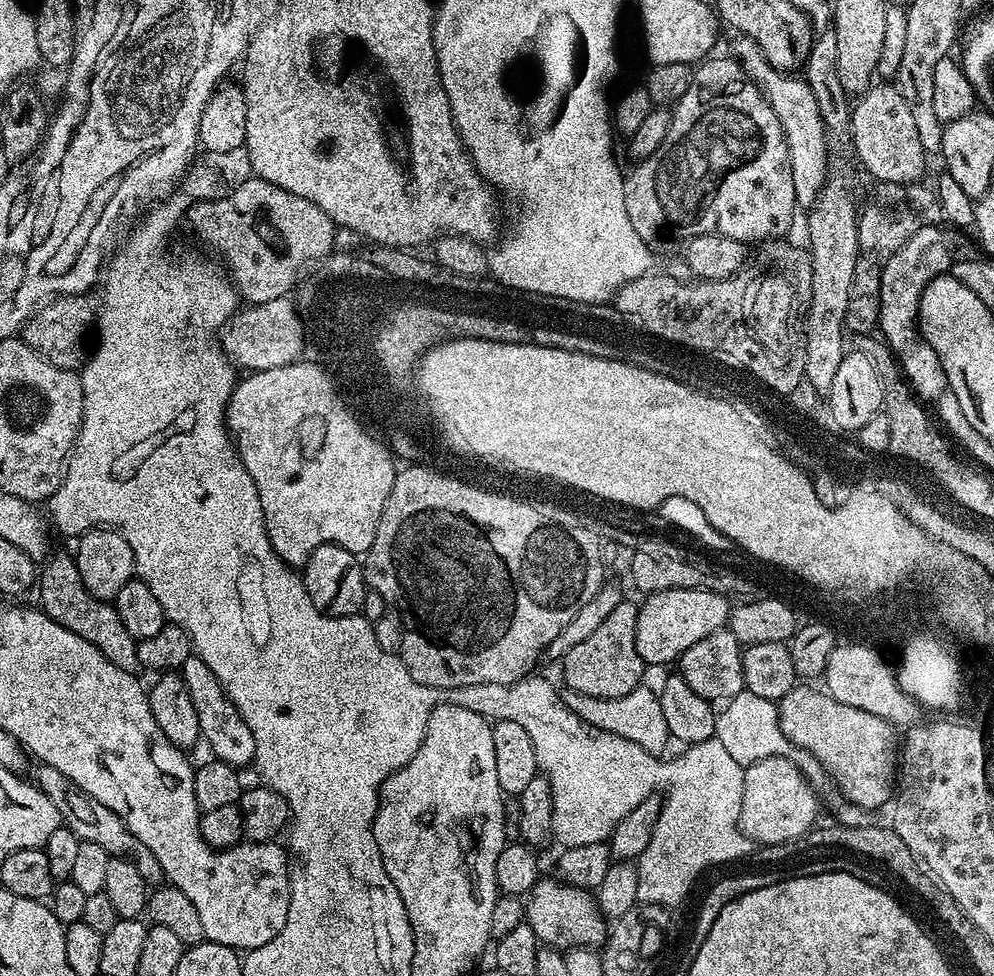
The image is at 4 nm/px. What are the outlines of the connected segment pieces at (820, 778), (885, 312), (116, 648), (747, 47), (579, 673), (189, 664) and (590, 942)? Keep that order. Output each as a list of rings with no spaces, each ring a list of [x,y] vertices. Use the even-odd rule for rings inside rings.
[[[745,690],[739,692],[733,700],[727,701],[717,711],[714,739],[722,742],[722,747],[730,753],[730,758],[734,758],[734,762],[745,766],[758,762],[762,758],[786,758],[791,764],[798,766],[801,774],[808,779],[808,785],[816,791],[826,812],[828,808],[829,814],[832,815],[831,819],[835,823],[842,826],[874,826],[881,823],[882,817],[879,811],[863,808],[847,800],[844,793],[837,789],[828,771],[810,754],[810,750],[804,750],[794,742],[790,742],[790,738],[782,732],[780,709],[769,697]]]
[[[923,224],[919,229],[907,238],[896,251],[887,255],[888,259],[884,266],[879,269],[879,312],[877,317],[877,329],[884,342],[896,352],[904,352],[911,348],[917,341],[917,324],[920,313],[920,300],[922,290],[938,276],[943,276],[951,271],[951,268],[958,262],[970,261],[975,259],[978,254],[978,248],[975,241],[969,236],[964,235],[963,231],[950,226],[929,226]]]
[[[53,553],[45,561],[38,574],[39,588],[39,607],[51,620],[58,622],[58,626],[66,626],[66,630],[74,630],[78,638],[86,638],[86,642],[98,646],[98,650],[106,654],[106,658],[110,658],[110,662],[114,662],[118,670],[126,670],[133,674],[141,671],[136,653],[137,641],[129,637],[115,607],[107,600],[94,598],[94,594],[86,590],[86,582],[82,582],[76,561],[69,553],[68,555]]]
[[[737,35],[735,39],[731,55],[744,69],[745,77],[760,87],[760,92],[770,102],[774,114],[778,114],[778,122],[782,122],[782,130],[790,154],[790,174],[794,178],[797,205],[804,210],[811,209],[818,194],[824,188],[825,180],[830,175],[830,169],[828,169],[830,140],[824,130],[822,114],[818,112],[818,102],[814,102],[814,94],[810,94],[810,86],[799,75],[779,72],[777,68],[770,66],[758,42],[741,35]]]
[[[621,602],[603,619],[594,634],[587,635],[562,657],[563,683],[567,687],[573,688],[578,694],[590,694],[594,698],[622,698],[641,687],[643,680],[640,679],[644,676],[646,665],[638,654],[638,646],[634,646],[636,609],[635,603]]]
[[[193,654],[186,658],[182,675],[186,682],[186,690],[190,690],[190,702],[194,702],[194,710],[198,714],[198,726],[203,743],[208,743],[208,748],[213,757],[226,762],[232,768],[244,770],[247,764],[251,765],[256,759],[256,747],[254,746],[254,734],[250,734],[250,726],[238,714],[234,702],[228,700],[228,696],[222,690],[218,678],[214,678],[214,670],[202,662]]]
[[[559,878],[536,881],[526,897],[526,922],[539,938],[541,945],[567,950],[570,948],[595,948],[603,945],[609,930],[605,916],[600,913],[596,897],[589,889],[566,884]]]

